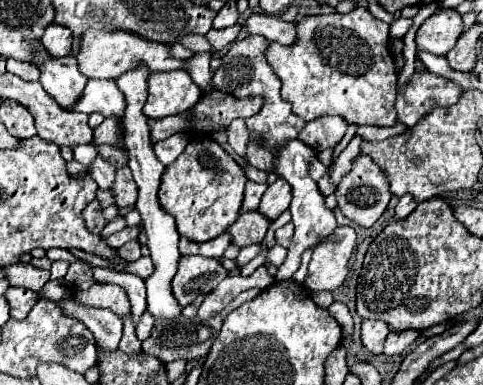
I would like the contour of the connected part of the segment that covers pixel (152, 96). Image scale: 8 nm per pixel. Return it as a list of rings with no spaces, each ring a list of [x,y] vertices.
[[[167,71],[149,75],[149,95],[143,113],[153,119],[179,115],[189,111],[201,99],[199,85],[193,83],[187,71]]]

